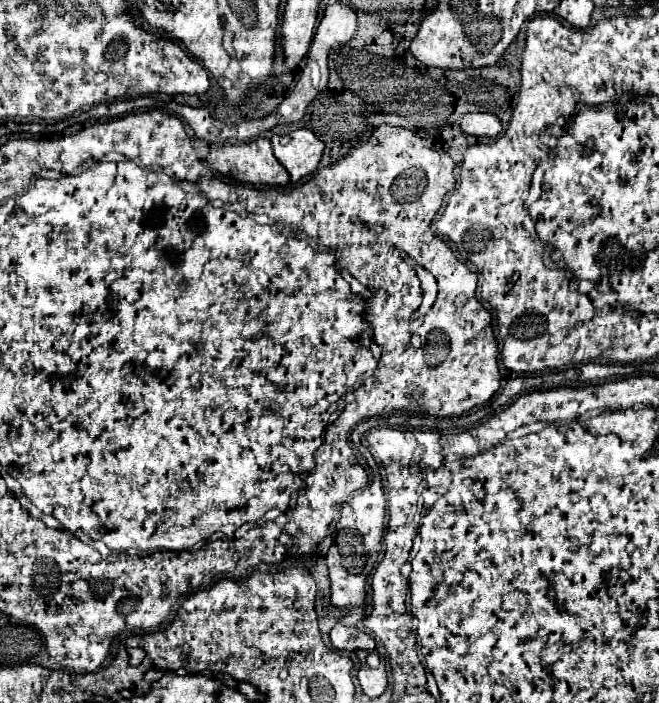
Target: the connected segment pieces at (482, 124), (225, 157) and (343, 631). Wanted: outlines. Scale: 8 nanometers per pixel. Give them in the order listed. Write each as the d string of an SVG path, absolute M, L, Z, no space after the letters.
M466 113L460 129L474 137L498 137L502 133L502 123L494 113Z
M254 139L250 143L242 143L242 145L224 145L224 147L214 147L210 149L206 163L210 169L236 179L240 183L262 183L262 185L286 185L288 179L288 171L278 163L278 159L272 153L272 145L270 139Z
M340 623L332 627L330 641L336 649L342 649L342 651L358 651L358 649L374 651L376 649L376 643L368 633L360 631L358 627L346 627Z

